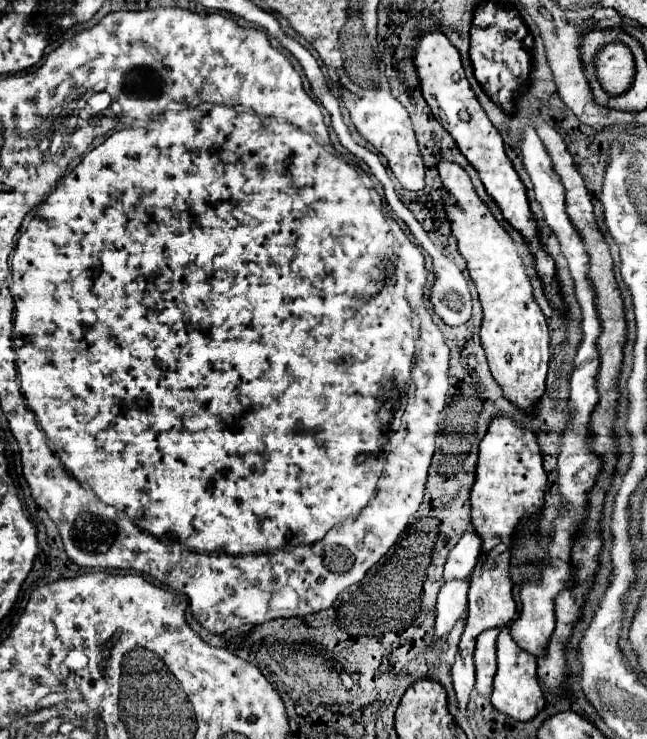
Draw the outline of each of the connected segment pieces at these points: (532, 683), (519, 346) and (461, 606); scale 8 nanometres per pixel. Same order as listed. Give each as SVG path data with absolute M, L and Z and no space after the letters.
M504 628L498 636L498 672L494 678L494 692L490 698L496 710L500 710L502 714L508 714L518 722L532 720L546 706L546 698L536 676L536 658L526 650L522 650L512 640L508 628Z
M444 160L438 164L438 172L444 184L442 190L446 192L444 208L452 222L452 234L458 240L458 250L468 264L468 272L476 284L480 304L484 308L480 336L490 370L498 386L502 386L502 394L506 394L518 410L526 414L534 412L536 402L546 390L544 380L550 362L546 318L532 296L532 286L516 252L516 244L508 232L498 226L488 206L484 206L478 198L470 176L462 166Z
M470 578L446 582L440 588L436 602L436 636L446 636L458 620L464 618L466 612L466 594L468 594Z

